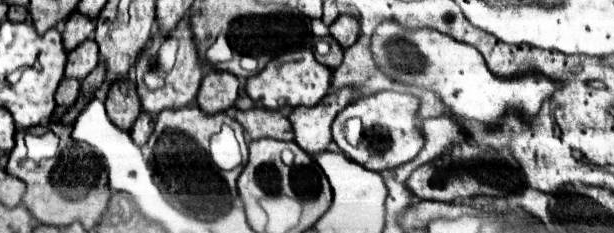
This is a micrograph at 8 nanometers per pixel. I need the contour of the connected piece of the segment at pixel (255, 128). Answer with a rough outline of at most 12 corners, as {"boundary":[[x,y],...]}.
{"boundary":[[279,110],[235,112],[251,140],[293,140],[289,118]]}

